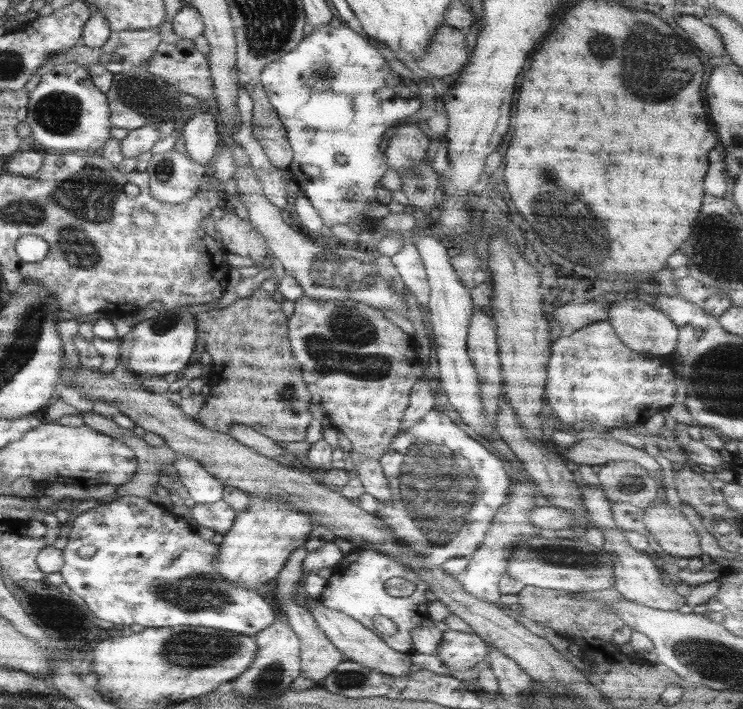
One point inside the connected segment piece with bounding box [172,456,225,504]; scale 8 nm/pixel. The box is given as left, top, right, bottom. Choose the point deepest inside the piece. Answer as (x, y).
(202, 487)

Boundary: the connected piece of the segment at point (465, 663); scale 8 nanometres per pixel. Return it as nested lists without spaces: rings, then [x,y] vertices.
[[[450,630],[443,632],[436,656],[449,670],[466,671],[485,660],[489,645],[472,631]]]

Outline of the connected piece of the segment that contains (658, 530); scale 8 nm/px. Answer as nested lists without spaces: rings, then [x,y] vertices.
[[[670,505],[648,506],[644,510],[644,528],[668,554],[680,558],[700,556],[698,536],[678,509]]]

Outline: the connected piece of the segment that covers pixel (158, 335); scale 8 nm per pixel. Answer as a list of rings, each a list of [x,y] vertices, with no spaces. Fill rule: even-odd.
[[[176,307],[164,313],[161,312],[159,316],[154,316],[150,320],[138,322],[126,336],[123,336],[121,338],[122,347],[118,363],[121,362],[124,368],[140,381],[150,377],[164,377],[165,374],[170,374],[170,372],[180,373],[182,372],[182,368],[186,368],[188,362],[192,364],[190,356],[193,356],[197,340],[199,338],[196,330],[195,315],[191,314],[186,307]]]

